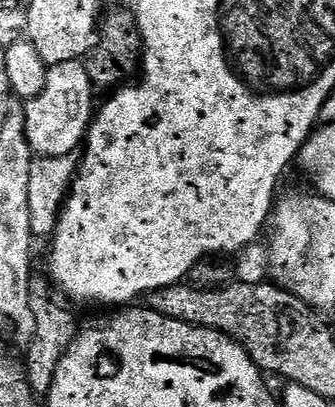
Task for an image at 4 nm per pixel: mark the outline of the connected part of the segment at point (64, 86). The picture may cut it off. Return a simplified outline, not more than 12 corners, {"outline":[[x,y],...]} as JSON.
{"outline":[[83,60],[48,67],[22,109],[36,157],[69,155],[93,119]]}

